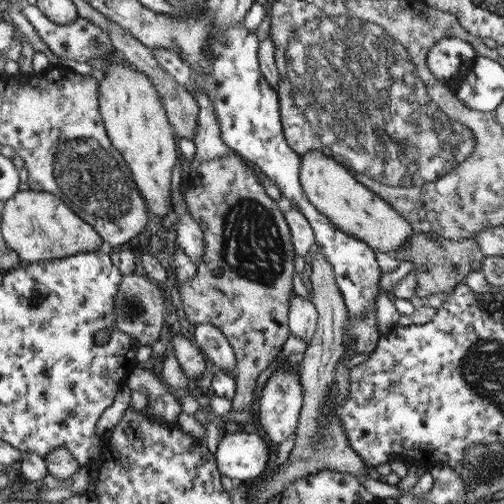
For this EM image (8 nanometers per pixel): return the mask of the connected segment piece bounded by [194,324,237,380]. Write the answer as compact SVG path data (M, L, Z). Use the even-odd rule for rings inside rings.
M198 324L194 337L199 350L214 365L218 366L221 372L227 372L236 380L237 361L233 351L234 349L232 349L232 346L222 334L222 331L212 326L212 324Z

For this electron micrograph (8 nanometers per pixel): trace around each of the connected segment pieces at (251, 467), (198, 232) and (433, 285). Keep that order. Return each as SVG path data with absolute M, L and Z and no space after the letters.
M229 427L220 438L215 461L222 476L241 482L257 479L272 458L271 448L258 434Z
M174 206L173 213L178 220L175 223L175 242L184 249L184 253L194 261L194 264L198 264L204 255L204 236L200 225L194 220L188 209Z
M416 232L411 240L411 262L415 264L415 267L410 272L413 272L416 282L415 294L419 297L438 292L452 293L454 287L462 283L462 279L466 279L468 273L480 271L482 259L486 257L474 238L447 239L439 236L433 239L429 238L428 234Z

